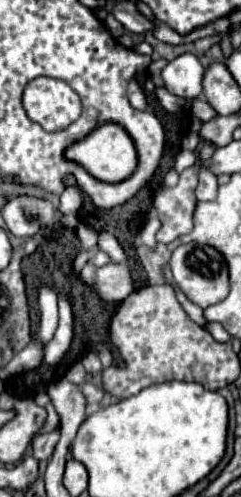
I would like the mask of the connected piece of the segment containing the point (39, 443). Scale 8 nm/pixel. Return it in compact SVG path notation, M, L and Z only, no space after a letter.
M53 431L53 433L39 433L31 445L31 451L33 451L33 457L37 461L43 461L43 459L49 459L53 455L53 449L59 441L59 431Z

